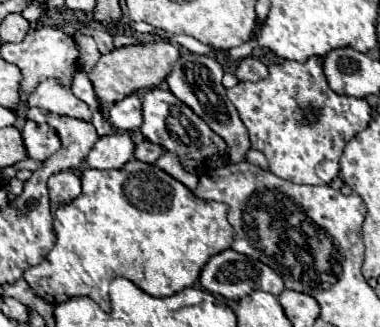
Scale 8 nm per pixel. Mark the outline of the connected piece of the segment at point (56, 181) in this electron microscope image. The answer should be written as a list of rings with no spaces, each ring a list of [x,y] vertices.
[[[73,170],[53,174],[47,186],[49,186],[51,202],[57,202],[57,204],[69,204],[81,194],[81,180],[77,174],[73,174]]]

